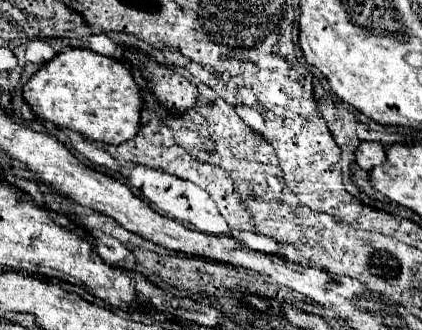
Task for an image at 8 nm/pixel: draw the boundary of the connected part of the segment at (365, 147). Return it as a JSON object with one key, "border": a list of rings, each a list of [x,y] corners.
{"border":[[[362,141],[360,147],[356,149],[356,165],[364,171],[372,171],[382,163],[386,163],[384,147],[374,141]]]}

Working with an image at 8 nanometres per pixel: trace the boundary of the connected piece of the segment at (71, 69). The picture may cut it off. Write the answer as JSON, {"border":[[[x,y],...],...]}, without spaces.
{"border":[[[90,49],[58,53],[40,67],[22,89],[34,115],[58,127],[72,129],[92,141],[118,145],[136,137],[142,129],[140,115],[146,105],[144,89],[136,83],[136,71],[124,59],[98,55]]]}

